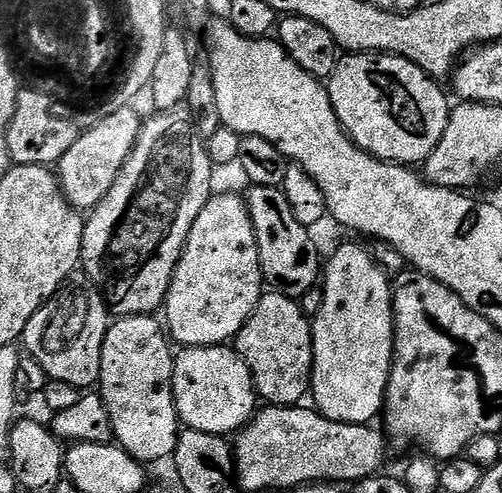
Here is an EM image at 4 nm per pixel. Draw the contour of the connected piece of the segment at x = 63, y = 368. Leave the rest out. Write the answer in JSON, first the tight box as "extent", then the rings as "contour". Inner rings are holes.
{"extent":[22,276,110,388],"contour":[[[76,276],[32,317],[26,324],[22,346],[32,353],[32,358],[45,370],[51,381],[70,384],[77,388],[92,388],[100,381],[100,365],[102,364],[102,344],[106,340],[106,332],[110,325],[110,307],[104,300],[101,287],[92,283],[87,276]]]}

